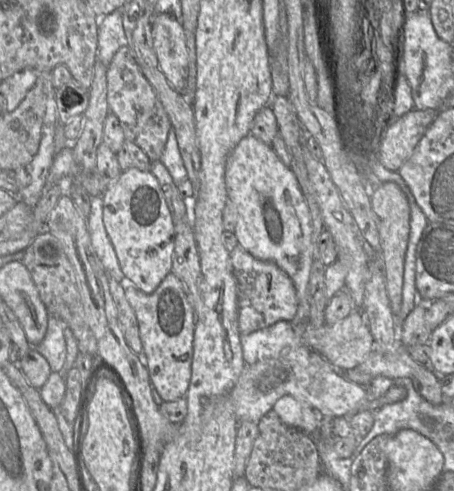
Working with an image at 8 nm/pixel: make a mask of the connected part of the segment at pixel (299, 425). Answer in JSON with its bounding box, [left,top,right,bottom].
[272,395,320,436]

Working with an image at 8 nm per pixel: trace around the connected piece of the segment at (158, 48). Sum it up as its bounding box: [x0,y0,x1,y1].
[152,13,188,92]

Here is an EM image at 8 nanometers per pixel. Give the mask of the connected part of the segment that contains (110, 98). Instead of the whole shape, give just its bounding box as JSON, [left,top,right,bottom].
[107,46,172,161]

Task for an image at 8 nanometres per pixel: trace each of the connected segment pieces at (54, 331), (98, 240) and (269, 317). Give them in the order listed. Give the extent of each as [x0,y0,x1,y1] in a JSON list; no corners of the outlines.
[[32,315,66,372],[87,196,135,288],[230,245,298,335]]

